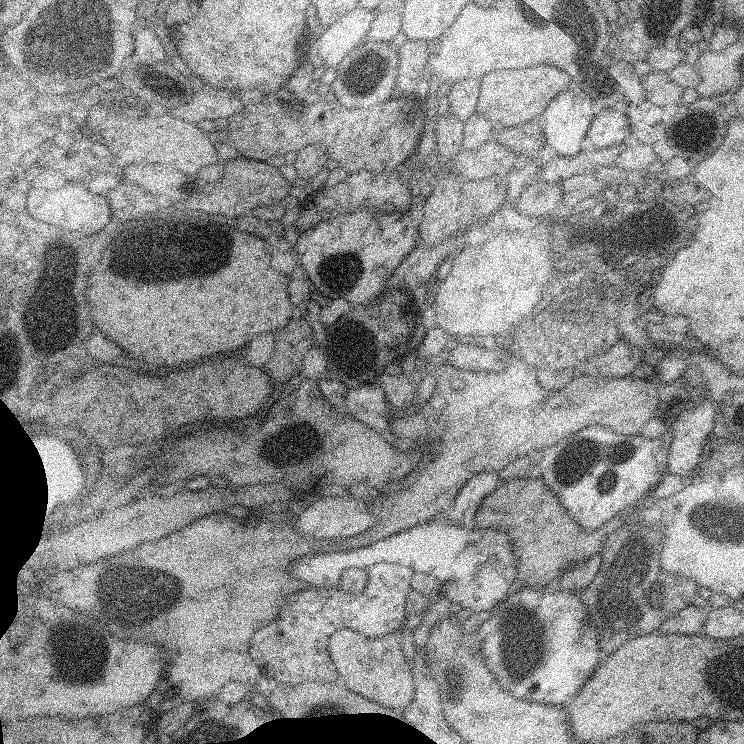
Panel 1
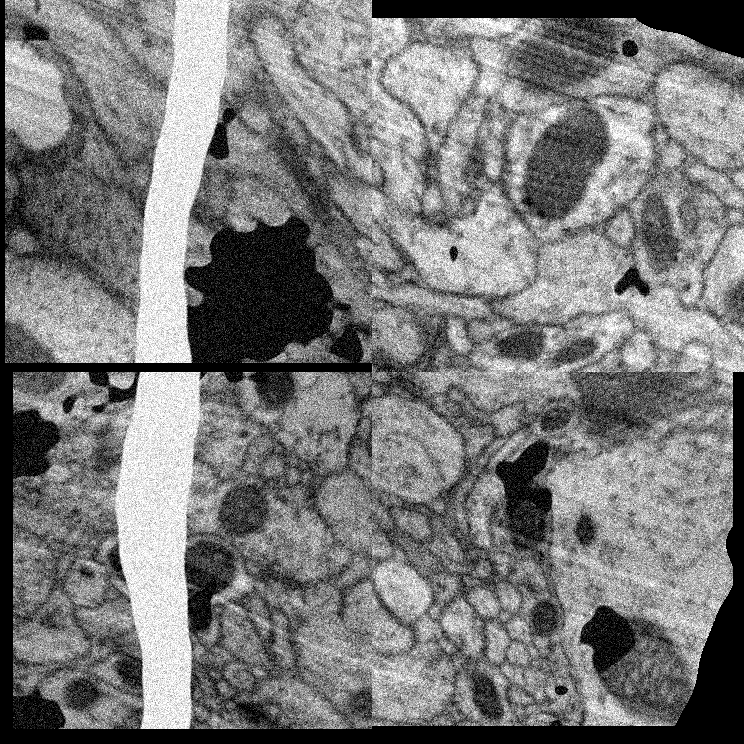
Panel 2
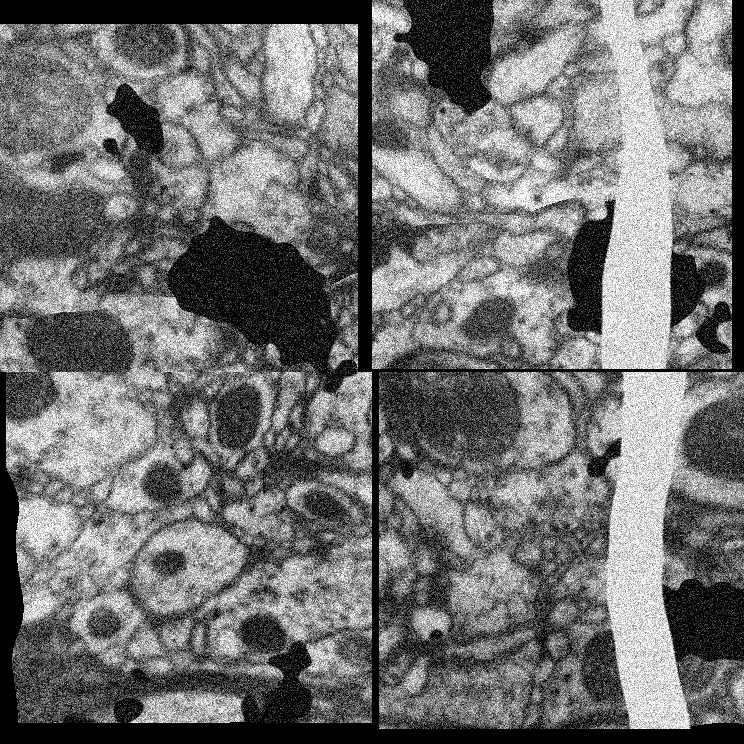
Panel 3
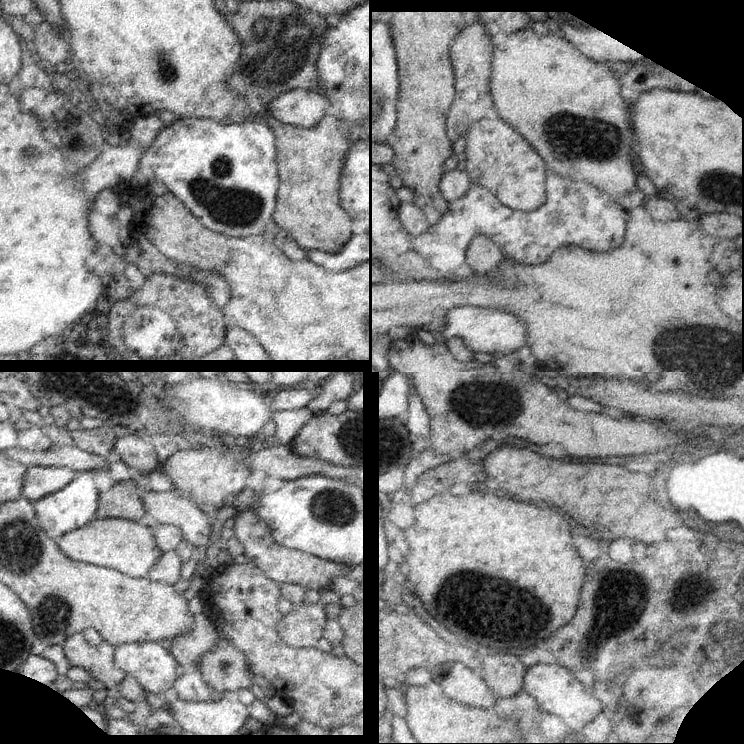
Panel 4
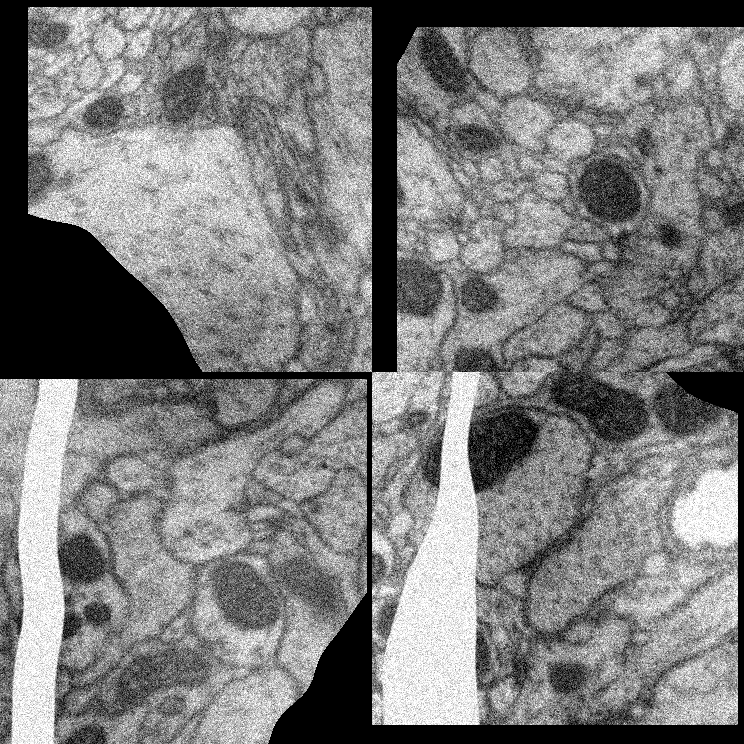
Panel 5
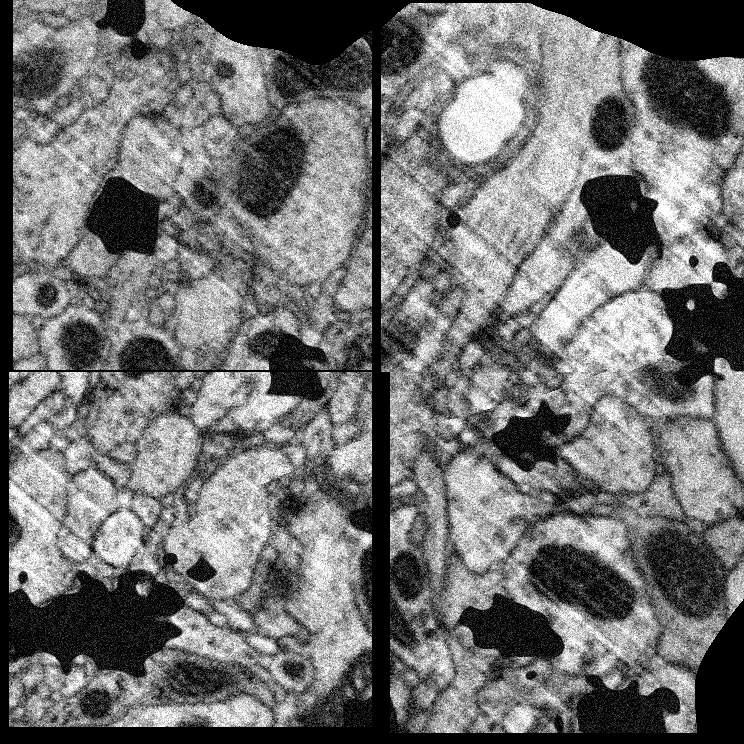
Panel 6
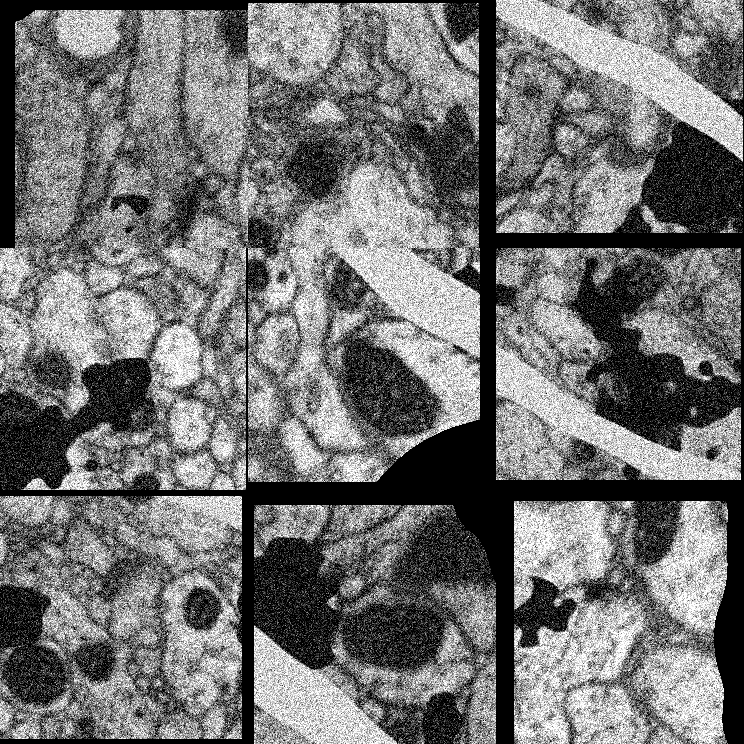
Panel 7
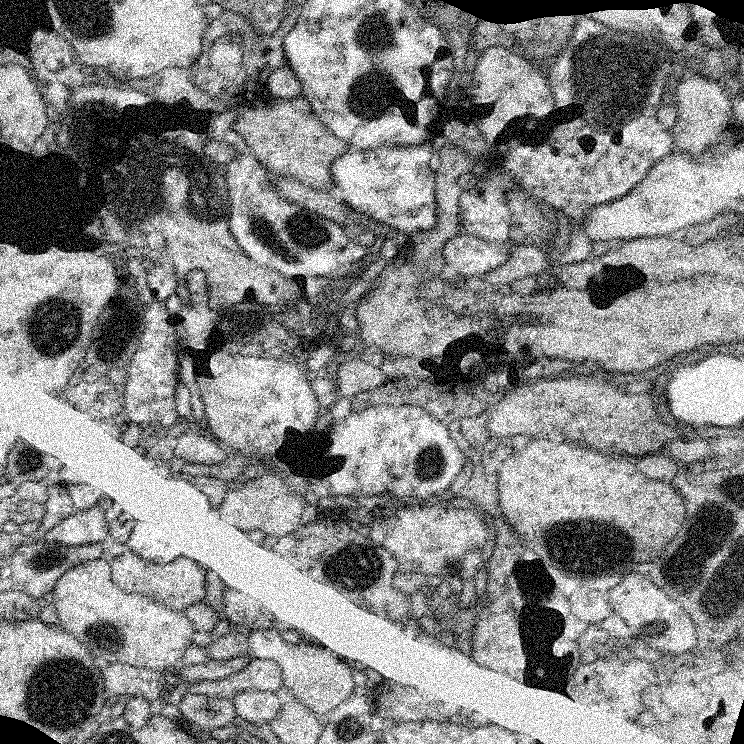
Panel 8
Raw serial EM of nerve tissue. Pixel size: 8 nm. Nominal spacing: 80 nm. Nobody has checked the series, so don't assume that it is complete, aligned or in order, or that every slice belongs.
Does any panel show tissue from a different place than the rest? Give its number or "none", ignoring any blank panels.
3

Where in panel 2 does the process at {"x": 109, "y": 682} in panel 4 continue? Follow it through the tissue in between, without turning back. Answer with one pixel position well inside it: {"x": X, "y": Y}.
{"x": 300, "y": 701}

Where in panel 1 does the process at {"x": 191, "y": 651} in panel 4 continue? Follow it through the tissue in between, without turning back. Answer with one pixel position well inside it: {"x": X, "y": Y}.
{"x": 414, "y": 61}

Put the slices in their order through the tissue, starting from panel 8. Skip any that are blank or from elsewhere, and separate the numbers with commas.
8, 6, 2, 7, 5, 1, 4

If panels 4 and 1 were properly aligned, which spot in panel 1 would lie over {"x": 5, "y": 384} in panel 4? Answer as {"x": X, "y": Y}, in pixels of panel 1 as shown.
{"x": 687, "y": 194}

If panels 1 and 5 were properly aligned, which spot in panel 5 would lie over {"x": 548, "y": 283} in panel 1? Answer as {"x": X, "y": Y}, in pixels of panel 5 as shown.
{"x": 256, "y": 21}

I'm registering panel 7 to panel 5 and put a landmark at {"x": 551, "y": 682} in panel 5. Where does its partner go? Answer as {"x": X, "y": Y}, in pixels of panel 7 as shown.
{"x": 114, "y": 240}

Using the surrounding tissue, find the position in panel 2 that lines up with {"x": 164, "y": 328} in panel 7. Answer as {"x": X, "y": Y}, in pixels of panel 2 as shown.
{"x": 376, "y": 581}

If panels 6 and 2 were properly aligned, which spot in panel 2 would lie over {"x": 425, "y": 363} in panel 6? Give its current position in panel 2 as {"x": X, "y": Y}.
{"x": 332, "y": 257}

